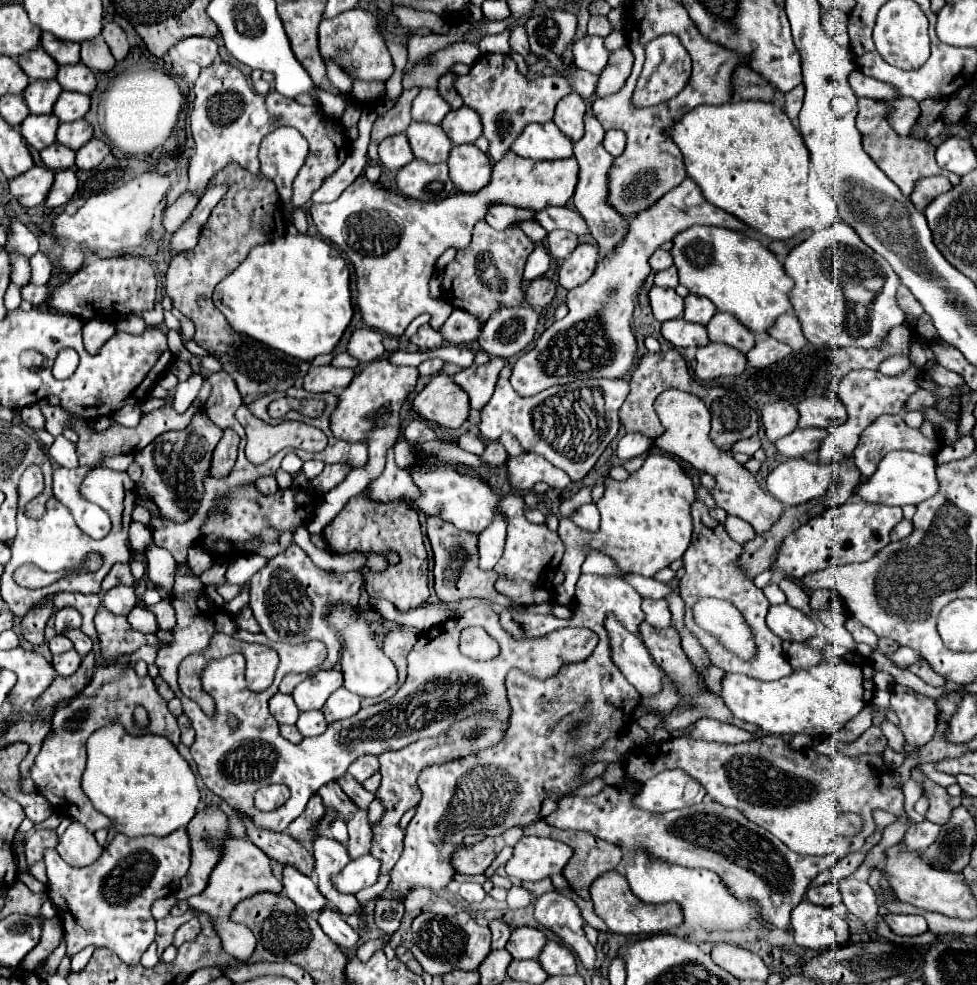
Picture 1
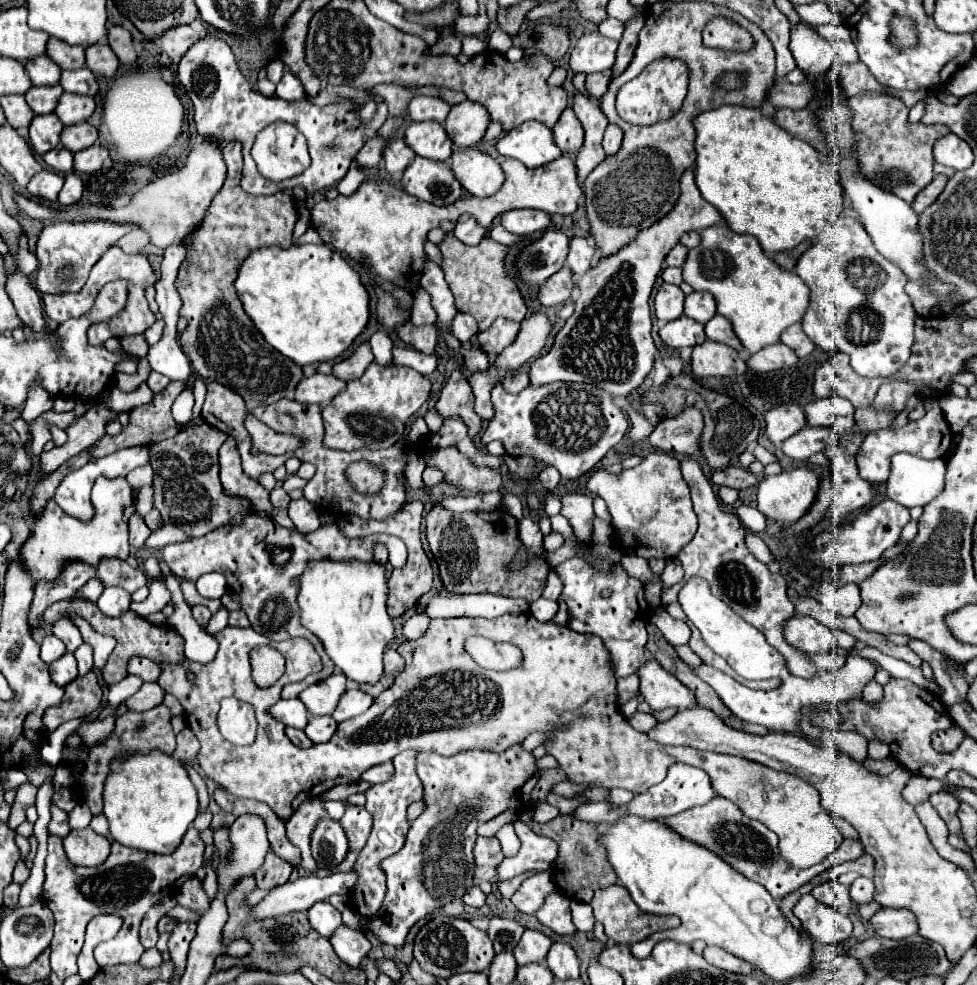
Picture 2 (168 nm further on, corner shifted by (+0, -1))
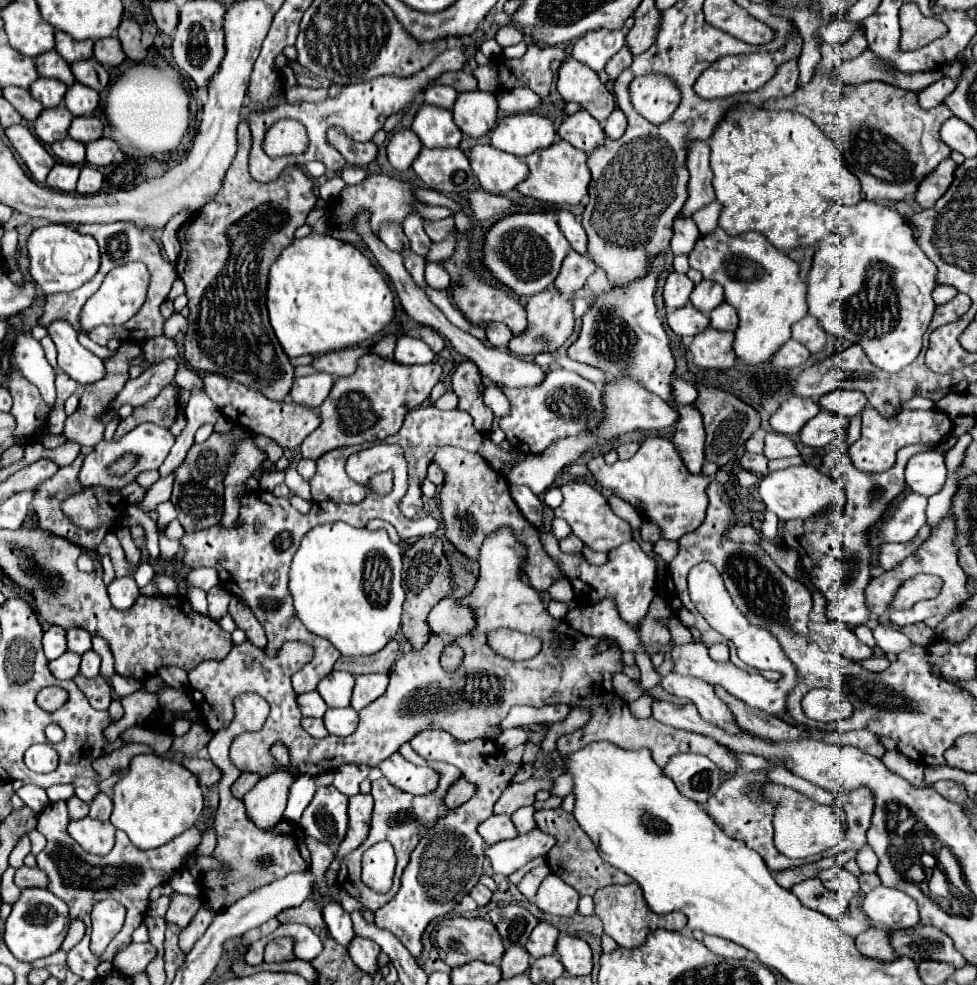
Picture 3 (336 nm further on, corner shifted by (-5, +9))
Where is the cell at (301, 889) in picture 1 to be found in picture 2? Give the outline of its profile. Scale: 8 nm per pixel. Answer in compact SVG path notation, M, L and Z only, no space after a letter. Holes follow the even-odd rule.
M319 901L315 903L309 911L307 911L309 923L311 927L325 939L329 939L335 929L341 925L341 913L327 901Z

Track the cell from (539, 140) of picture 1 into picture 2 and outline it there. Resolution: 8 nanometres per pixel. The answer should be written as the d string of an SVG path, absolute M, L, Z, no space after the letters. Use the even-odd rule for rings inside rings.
M527 121L509 133L503 133L497 141L497 151L527 167L541 167L561 155L561 149L553 143L551 129L535 121Z

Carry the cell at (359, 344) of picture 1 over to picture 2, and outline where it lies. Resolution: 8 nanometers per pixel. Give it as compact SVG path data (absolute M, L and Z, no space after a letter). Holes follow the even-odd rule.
M363 343L357 347L357 351L341 361L339 365L333 365L333 375L337 379L345 379L345 381L351 381L351 379L359 379L363 375L363 371L373 363L373 353L369 349L369 343Z

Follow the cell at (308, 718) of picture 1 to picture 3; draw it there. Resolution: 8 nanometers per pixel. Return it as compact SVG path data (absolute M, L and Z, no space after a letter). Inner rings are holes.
M352 707L328 709L324 715L324 725L330 735L346 737L346 735L354 733L354 729L358 725L358 713Z

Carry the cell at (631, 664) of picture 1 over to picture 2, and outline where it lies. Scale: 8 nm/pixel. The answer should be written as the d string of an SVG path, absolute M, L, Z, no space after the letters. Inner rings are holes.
M655 659L647 661L641 671L637 671L641 679L643 699L651 705L651 709L693 709L697 707L697 699L689 687L685 687L677 677L669 675Z

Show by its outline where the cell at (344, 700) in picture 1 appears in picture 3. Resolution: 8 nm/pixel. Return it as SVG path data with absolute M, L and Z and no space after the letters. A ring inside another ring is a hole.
M384 673L358 675L358 677L356 677L354 691L352 691L350 707L352 707L354 711L360 711L362 707L370 705L370 703L376 701L380 695L384 695L386 687L388 687L388 675L384 675Z

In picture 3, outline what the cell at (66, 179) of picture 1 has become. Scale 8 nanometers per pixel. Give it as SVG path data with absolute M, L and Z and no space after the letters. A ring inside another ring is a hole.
M84 165L80 169L80 177L78 177L78 185L76 185L76 193L80 195L94 195L98 193L102 185L102 173L90 165Z

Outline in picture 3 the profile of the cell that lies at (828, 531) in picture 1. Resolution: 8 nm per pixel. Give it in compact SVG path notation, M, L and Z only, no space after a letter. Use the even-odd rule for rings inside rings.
M908 493L896 503L894 513L882 521L882 539L886 543L906 543L926 523L926 497Z

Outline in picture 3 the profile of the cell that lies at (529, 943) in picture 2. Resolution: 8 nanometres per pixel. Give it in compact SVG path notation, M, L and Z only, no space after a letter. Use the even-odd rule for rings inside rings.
M538 923L534 927L534 933L530 935L530 941L526 943L526 951L538 959L538 957L544 957L544 955L550 955L556 947L556 941L558 941L558 929L552 927L550 923Z

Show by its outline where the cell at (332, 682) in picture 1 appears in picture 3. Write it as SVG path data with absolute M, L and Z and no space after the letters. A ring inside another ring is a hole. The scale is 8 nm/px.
M332 671L318 683L318 693L328 707L348 707L354 687L354 677L346 671Z

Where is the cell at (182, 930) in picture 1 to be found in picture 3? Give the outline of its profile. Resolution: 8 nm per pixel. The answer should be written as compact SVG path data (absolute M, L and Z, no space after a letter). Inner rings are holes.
M174 895L172 903L170 903L170 909L166 913L166 921L176 923L180 929L184 929L190 923L190 919L194 917L194 913L198 911L198 907L200 907L198 897Z

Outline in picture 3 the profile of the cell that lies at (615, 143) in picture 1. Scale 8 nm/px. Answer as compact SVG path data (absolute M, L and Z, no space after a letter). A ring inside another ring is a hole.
M616 107L616 109L610 113L608 121L604 123L604 133L606 133L606 137L610 137L610 139L618 139L624 131L626 131L626 117L624 117L624 113Z

